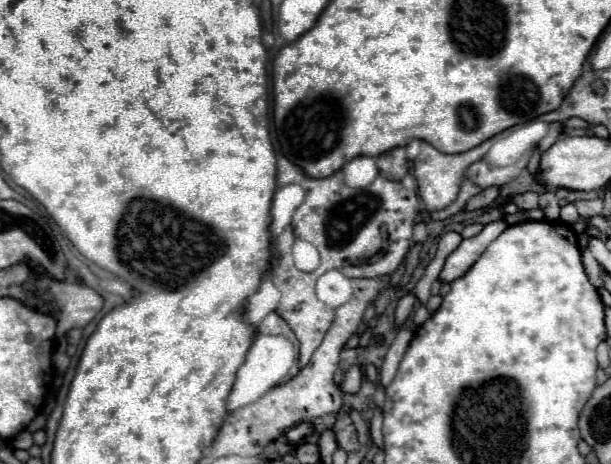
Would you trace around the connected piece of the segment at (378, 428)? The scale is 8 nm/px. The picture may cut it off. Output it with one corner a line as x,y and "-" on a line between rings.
376,408
376,410
374,410
374,416
372,416
372,420
370,420
370,434
372,434
372,440
374,440
374,444
376,444
378,448
384,448
384,438
382,438
382,418
384,418
382,408

